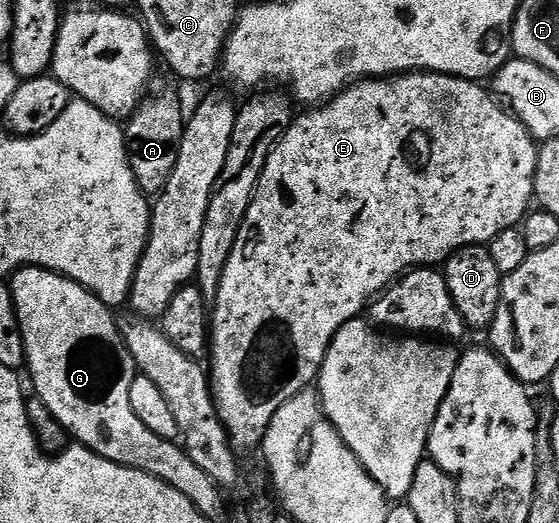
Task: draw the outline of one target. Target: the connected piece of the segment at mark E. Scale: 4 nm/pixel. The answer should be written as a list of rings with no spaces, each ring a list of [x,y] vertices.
[[[426,71],[364,79],[348,84],[342,93],[322,105],[308,108],[300,117],[298,114],[283,133],[283,138],[275,144],[261,171],[249,211],[241,223],[241,231],[237,231],[237,243],[233,243],[229,263],[225,263],[219,290],[209,313],[211,398],[215,400],[215,409],[227,429],[227,438],[233,450],[258,450],[262,446],[263,436],[273,415],[277,415],[277,411],[289,399],[293,399],[293,395],[308,388],[318,378],[319,369],[337,331],[345,327],[345,323],[356,320],[362,314],[359,312],[362,309],[364,312],[387,286],[416,267],[442,266],[459,249],[470,245],[487,245],[498,233],[516,228],[527,216],[535,195],[533,175],[537,171],[539,145],[528,137],[527,128],[516,119],[514,113],[496,100],[492,90],[483,88],[487,87],[478,81]]]

